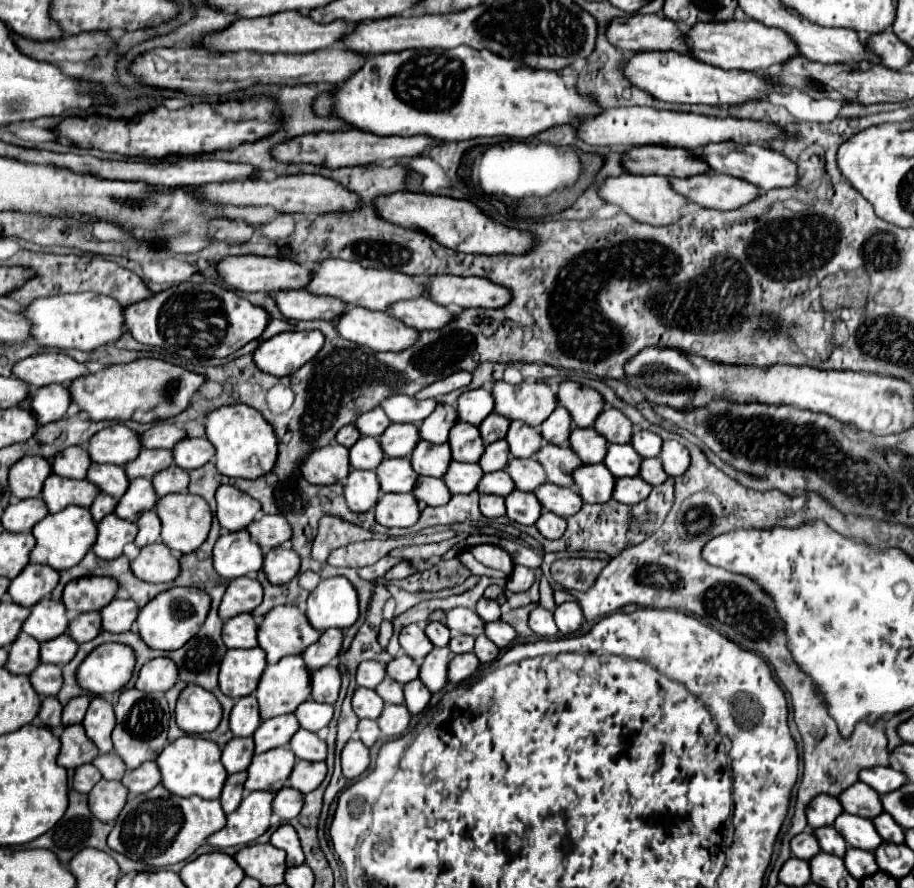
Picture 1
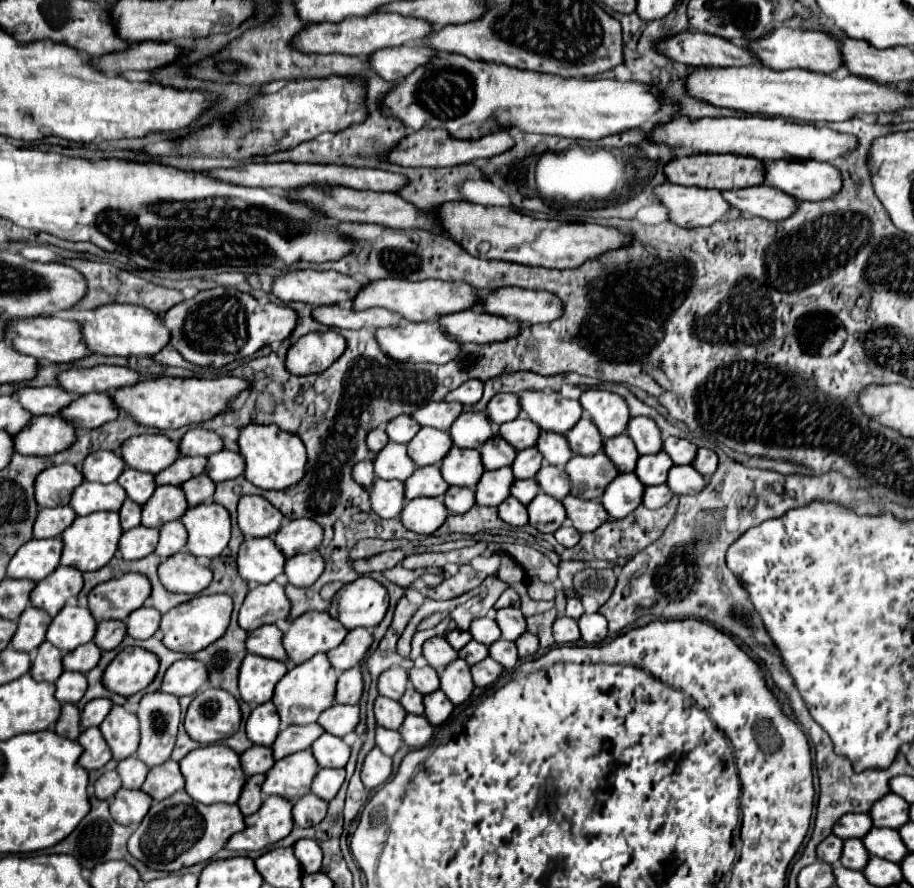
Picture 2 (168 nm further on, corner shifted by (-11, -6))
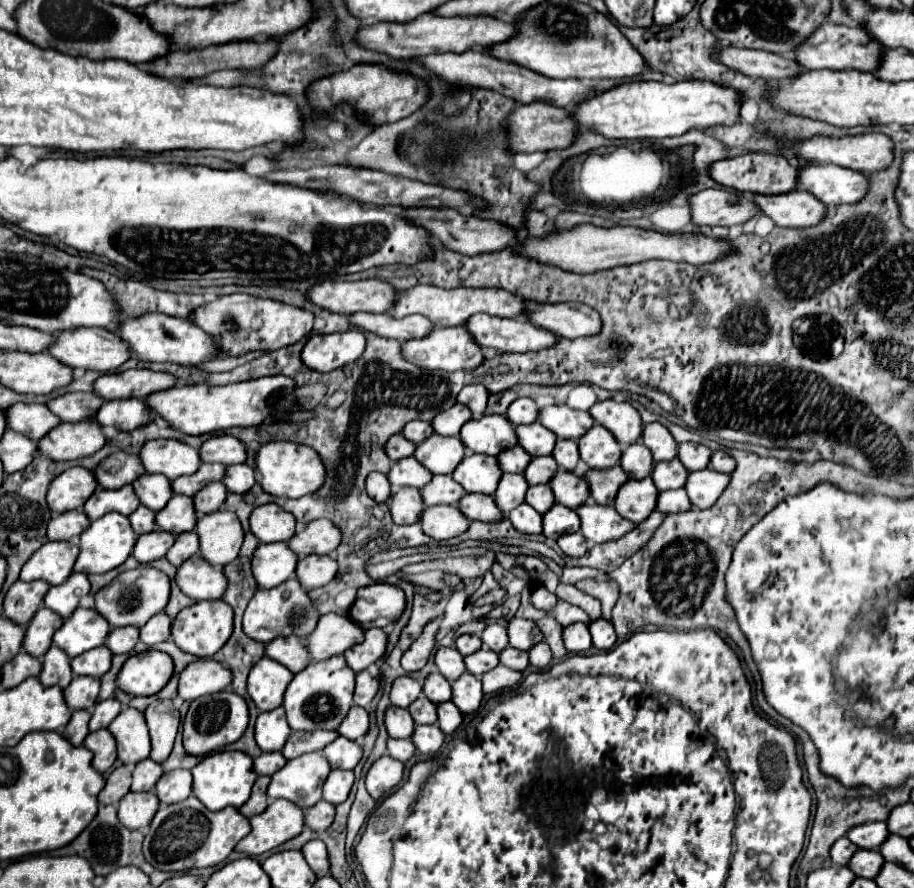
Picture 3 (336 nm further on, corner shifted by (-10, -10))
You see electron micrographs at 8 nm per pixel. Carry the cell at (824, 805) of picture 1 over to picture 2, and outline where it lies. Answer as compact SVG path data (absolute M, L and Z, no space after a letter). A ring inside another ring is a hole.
M848 814L834 824L832 834L840 836L842 840L862 838L870 828L872 828L872 820L868 818L868 814Z

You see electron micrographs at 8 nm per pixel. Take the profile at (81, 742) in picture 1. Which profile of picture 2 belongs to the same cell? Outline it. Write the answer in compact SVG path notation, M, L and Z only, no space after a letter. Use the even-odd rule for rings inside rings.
M88 728L80 734L78 738L78 744L84 748L78 764L84 768L84 770L98 770L102 768L110 758L110 748L106 744L106 740L102 738L100 730L98 728Z

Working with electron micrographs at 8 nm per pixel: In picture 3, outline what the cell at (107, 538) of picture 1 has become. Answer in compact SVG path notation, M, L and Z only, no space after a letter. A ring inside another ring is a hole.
M155 530L151 534L143 534L143 536L139 536L139 540L133 548L133 556L143 564L159 560L167 554L167 548L171 548L173 542L175 542L175 536L171 536L171 532Z

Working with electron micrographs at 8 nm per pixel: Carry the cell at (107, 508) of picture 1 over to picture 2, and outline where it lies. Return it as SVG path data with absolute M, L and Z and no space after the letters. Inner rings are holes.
M126 500L124 504L122 504L122 508L120 508L120 526L124 528L124 530L130 530L130 528L134 528L134 526L138 526L140 524L140 512L142 512L142 506L140 504L136 504L136 502L132 502L132 500Z

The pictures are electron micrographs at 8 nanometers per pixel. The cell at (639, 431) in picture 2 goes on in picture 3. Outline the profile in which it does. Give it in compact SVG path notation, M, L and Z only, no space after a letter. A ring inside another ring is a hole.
M653 422L653 424L647 424L645 430L643 430L643 444L653 452L653 458L655 462L661 462L661 460L671 460L677 456L677 448L679 444L675 442L675 438L671 436L671 432L659 424L659 422Z

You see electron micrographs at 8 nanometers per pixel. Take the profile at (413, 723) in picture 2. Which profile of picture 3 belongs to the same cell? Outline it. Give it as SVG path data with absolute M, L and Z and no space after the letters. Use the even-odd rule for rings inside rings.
M433 724L433 726L415 726L415 732L413 732L411 740L415 742L419 754L433 756L443 746L445 734L441 732L441 728L437 724Z

